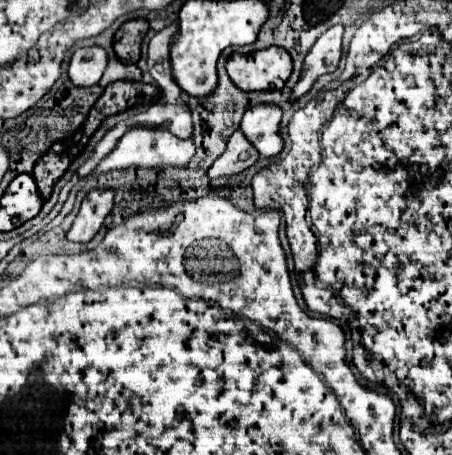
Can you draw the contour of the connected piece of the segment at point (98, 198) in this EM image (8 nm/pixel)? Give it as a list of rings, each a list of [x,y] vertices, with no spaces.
[[[91,190],[81,202],[79,214],[67,232],[71,242],[89,242],[101,228],[105,216],[113,210],[113,190]]]

